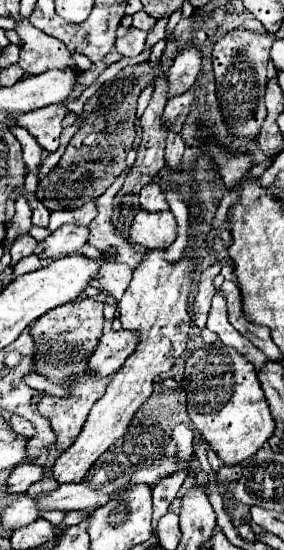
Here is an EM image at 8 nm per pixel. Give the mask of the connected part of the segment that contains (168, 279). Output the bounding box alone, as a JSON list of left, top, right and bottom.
[51,249,193,485]

